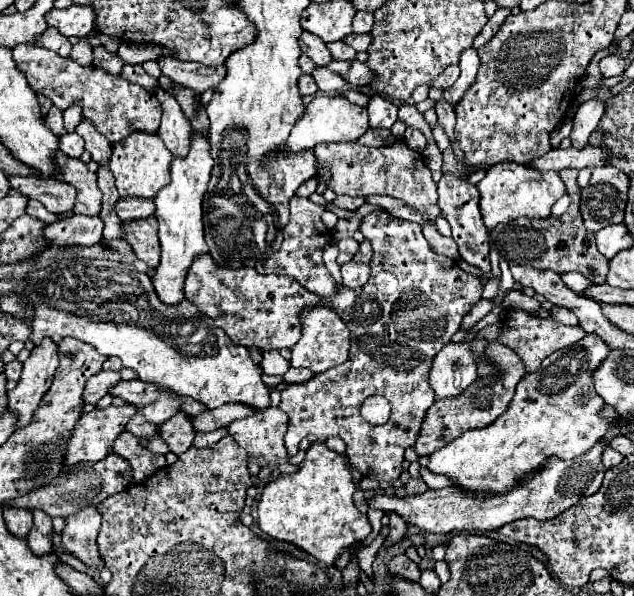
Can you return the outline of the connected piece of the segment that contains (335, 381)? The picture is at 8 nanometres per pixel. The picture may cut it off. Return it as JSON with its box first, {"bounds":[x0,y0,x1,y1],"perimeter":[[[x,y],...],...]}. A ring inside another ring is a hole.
{"bounds":[281,211,483,483],"perimeter":[[[373,211],[363,217],[359,231],[373,247],[373,259],[371,259],[371,279],[367,285],[357,293],[355,303],[343,301],[347,309],[345,319],[355,321],[357,315],[351,309],[357,309],[361,303],[361,323],[351,331],[351,359],[327,370],[301,384],[289,385],[281,391],[281,405],[289,415],[289,429],[285,433],[285,447],[289,457],[297,455],[299,441],[305,437],[331,437],[339,435],[347,445],[347,457],[351,465],[369,479],[375,479],[379,483],[397,481],[401,475],[401,463],[403,453],[407,447],[415,445],[415,437],[419,433],[421,421],[427,413],[427,409],[435,401],[435,393],[429,385],[429,369],[433,363],[435,353],[451,341],[453,333],[459,331],[463,317],[471,311],[471,307],[481,299],[483,281],[475,275],[465,273],[453,259],[441,257],[431,251],[427,245],[419,223],[403,221],[387,211]],[[369,395],[383,395],[391,403],[391,417],[385,425],[373,427],[371,423],[365,423],[363,417],[359,417],[359,405]]]}

